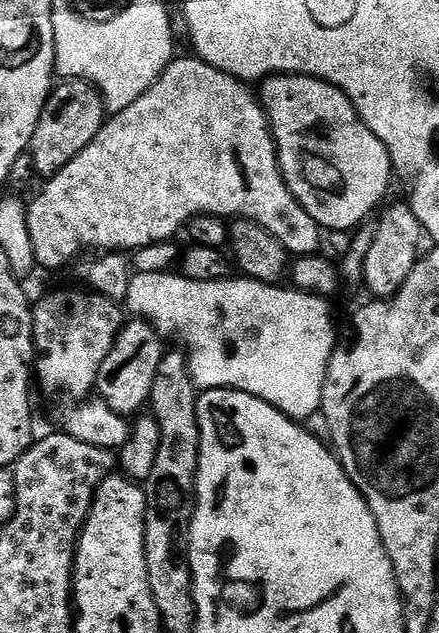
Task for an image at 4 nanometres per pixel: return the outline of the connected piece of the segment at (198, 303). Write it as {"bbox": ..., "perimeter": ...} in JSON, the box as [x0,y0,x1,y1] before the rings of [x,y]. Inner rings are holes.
{"bbox":[131,271,338,423],"perimeter":[[[169,271],[167,273],[139,274],[138,280],[145,285],[144,293],[148,297],[142,298],[140,305],[133,307],[131,316],[149,321],[161,337],[165,339],[177,337],[181,341],[177,342],[187,350],[188,370],[197,390],[237,389],[270,403],[275,409],[291,417],[293,421],[301,423],[307,422],[307,417],[312,417],[315,413],[317,416],[321,412],[324,403],[324,384],[328,378],[328,364],[338,344],[336,325],[332,322],[332,309],[328,306],[329,302],[325,298],[317,297],[314,293],[303,293],[301,289],[295,287],[284,289],[285,287],[280,285],[267,285],[261,281],[253,281],[252,278],[243,275],[233,275],[222,281],[192,281],[183,275],[175,277],[174,273]]]}

